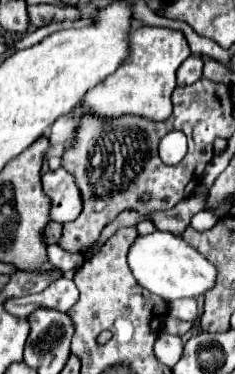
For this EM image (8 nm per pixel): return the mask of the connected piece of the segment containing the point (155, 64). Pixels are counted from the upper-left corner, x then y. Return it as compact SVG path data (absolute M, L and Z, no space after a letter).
M142 27L130 33L128 49L130 55L126 57L126 61L122 61L122 65L110 77L90 89L90 93L86 93L86 97L70 115L62 115L52 125L48 137L50 145L62 145L64 149L68 149L74 143L76 129L86 113L102 119L136 115L148 121L164 121L172 115L170 95L176 87L176 69L190 57L190 47L184 39L184 33L166 27Z

